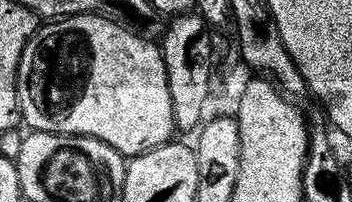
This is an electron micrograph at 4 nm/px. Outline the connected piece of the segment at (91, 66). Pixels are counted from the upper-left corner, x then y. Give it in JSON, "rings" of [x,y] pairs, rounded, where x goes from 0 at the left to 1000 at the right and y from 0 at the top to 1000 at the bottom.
{"rings":[[[185,79],[179,99],[105,134],[102,163],[74,208],[51,307],[45,480],[65,609],[80,609],[82,639],[173,653],[179,673],[278,683],[355,782],[480,708],[491,688],[489,653],[503,649],[452,213],[412,198],[389,158],[287,79]]]}

